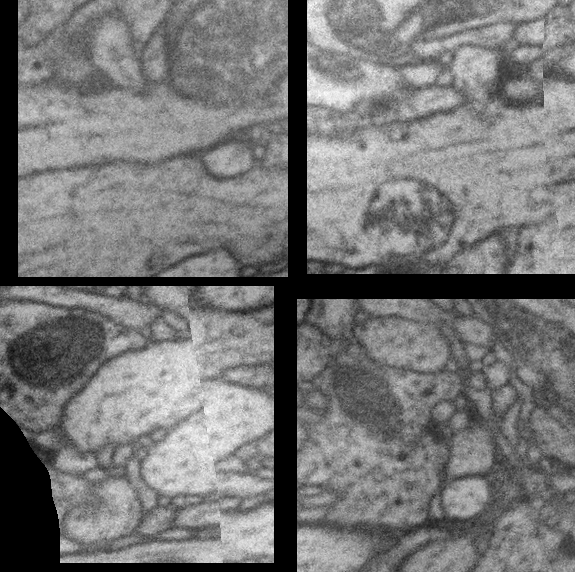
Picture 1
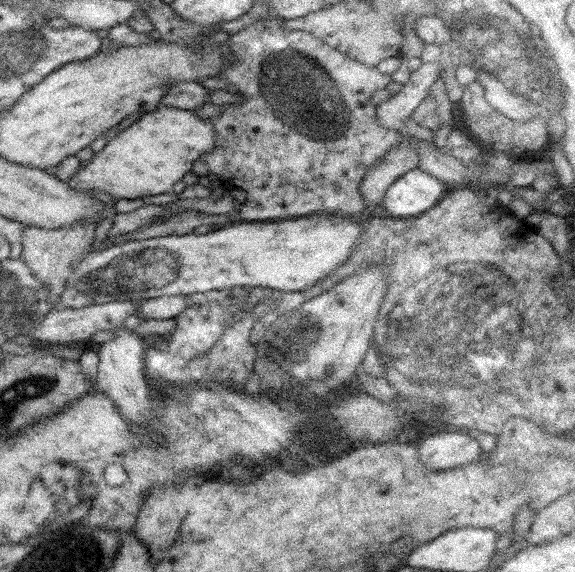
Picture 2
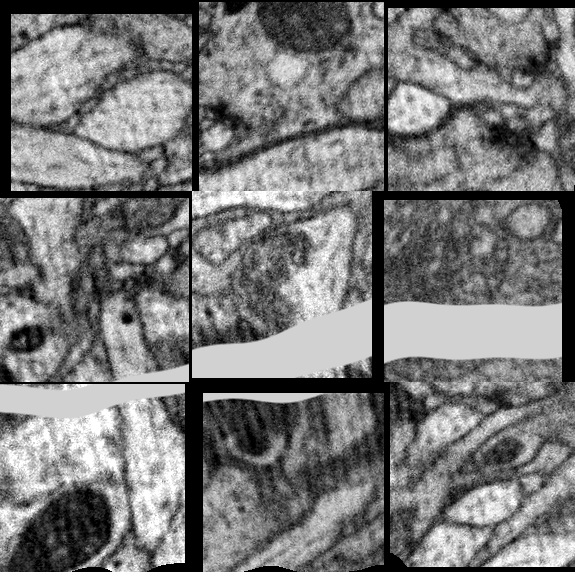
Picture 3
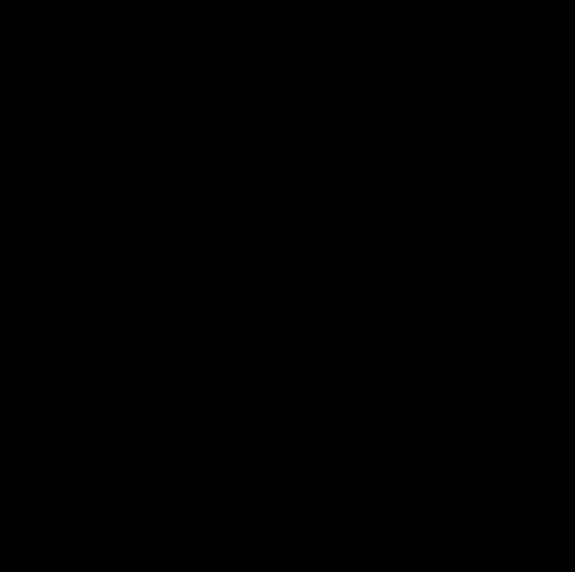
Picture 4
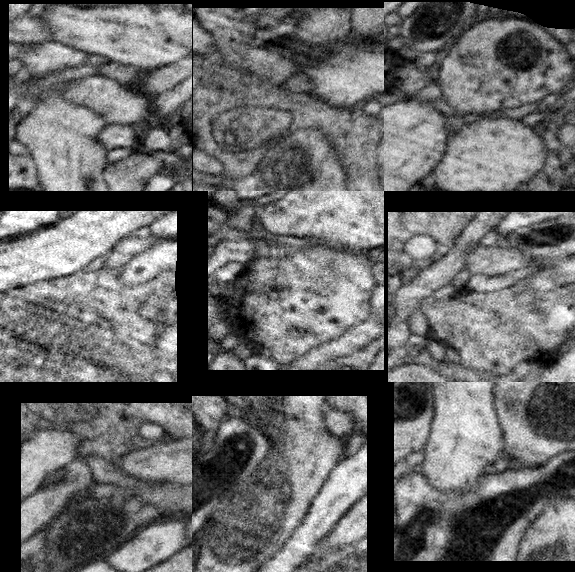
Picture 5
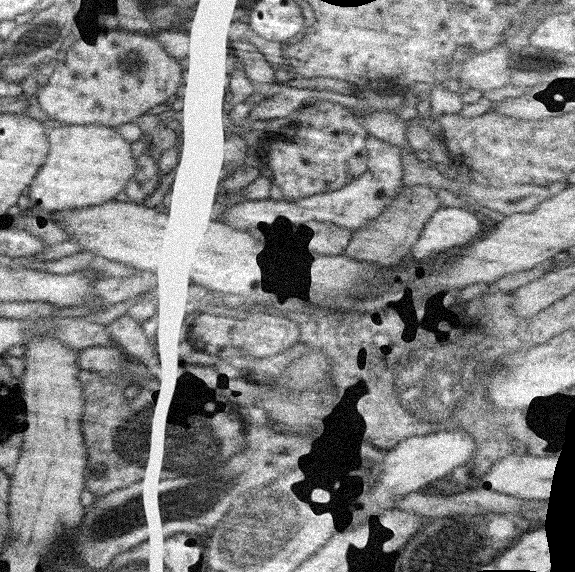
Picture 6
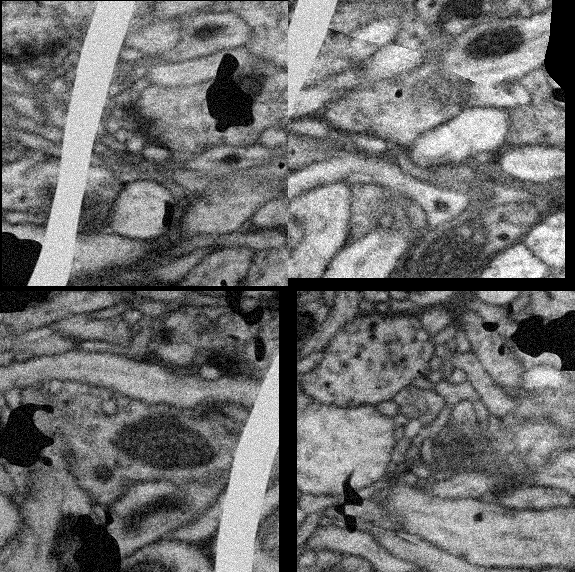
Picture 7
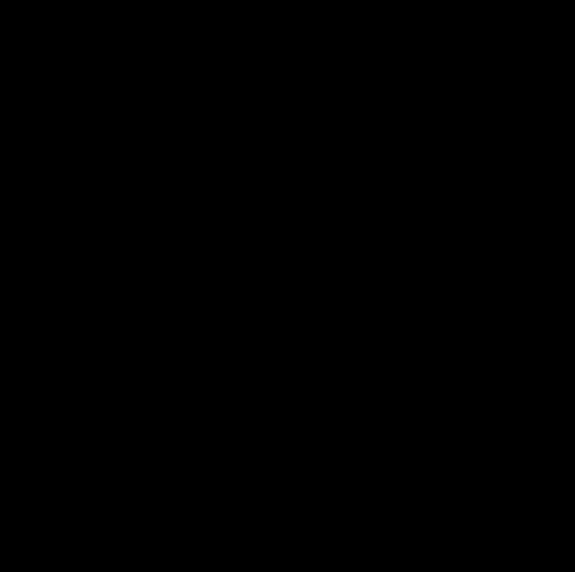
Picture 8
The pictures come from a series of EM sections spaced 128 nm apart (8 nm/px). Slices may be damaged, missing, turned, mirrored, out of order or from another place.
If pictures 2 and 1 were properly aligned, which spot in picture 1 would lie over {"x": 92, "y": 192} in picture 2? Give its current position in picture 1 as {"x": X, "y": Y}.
{"x": 132, "y": 490}

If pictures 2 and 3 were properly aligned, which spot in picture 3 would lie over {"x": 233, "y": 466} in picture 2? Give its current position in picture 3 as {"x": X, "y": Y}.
{"x": 250, "y": 445}

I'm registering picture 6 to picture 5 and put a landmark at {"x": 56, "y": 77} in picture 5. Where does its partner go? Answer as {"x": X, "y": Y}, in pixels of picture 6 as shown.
{"x": 41, "y": 273}

